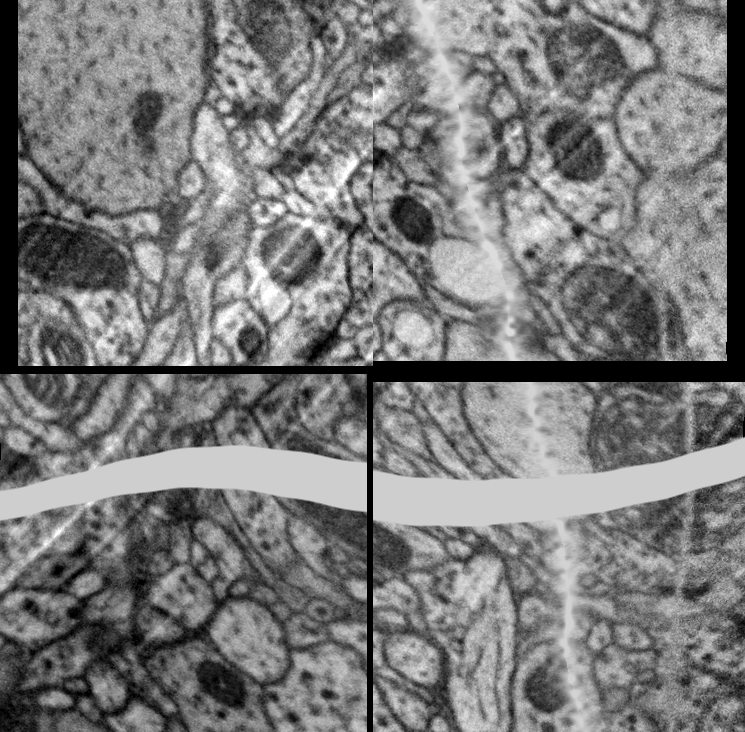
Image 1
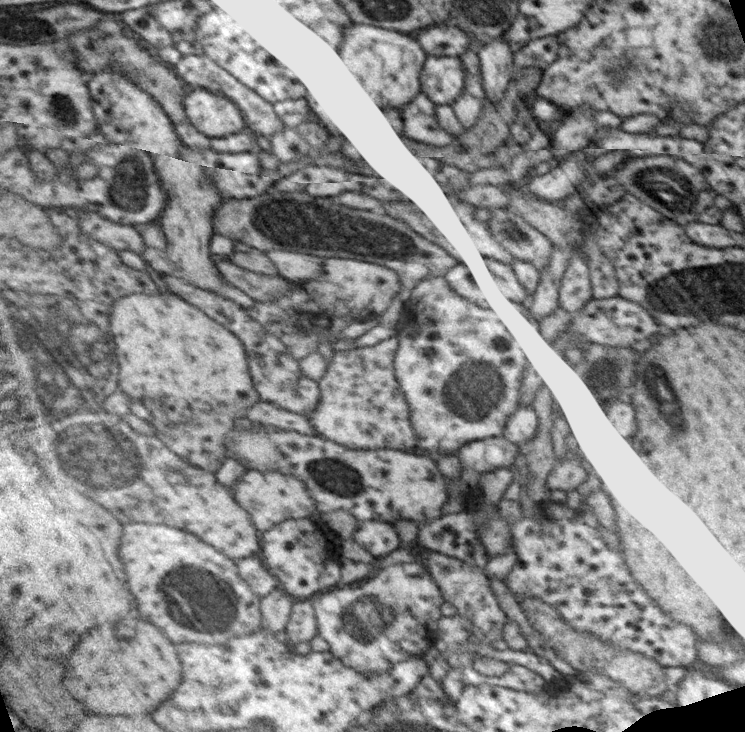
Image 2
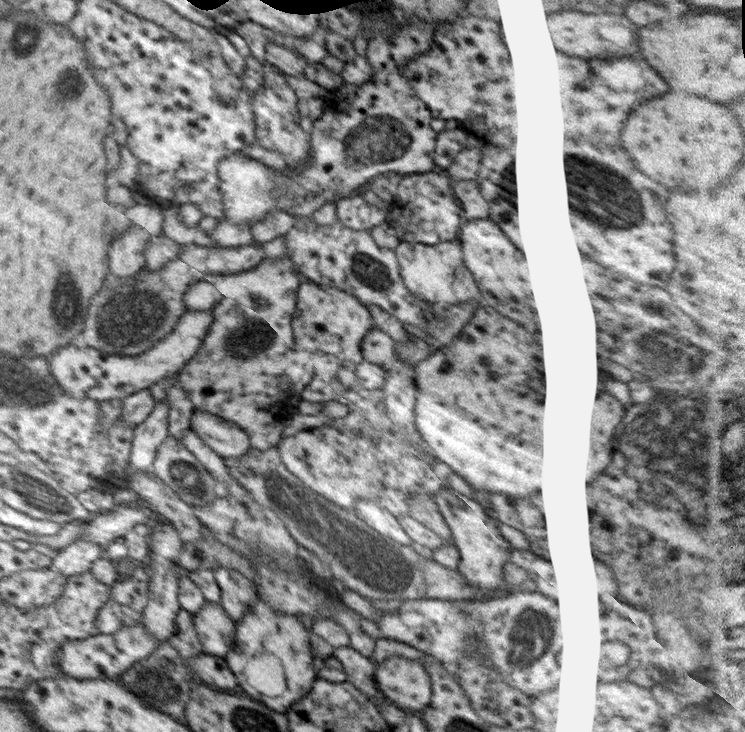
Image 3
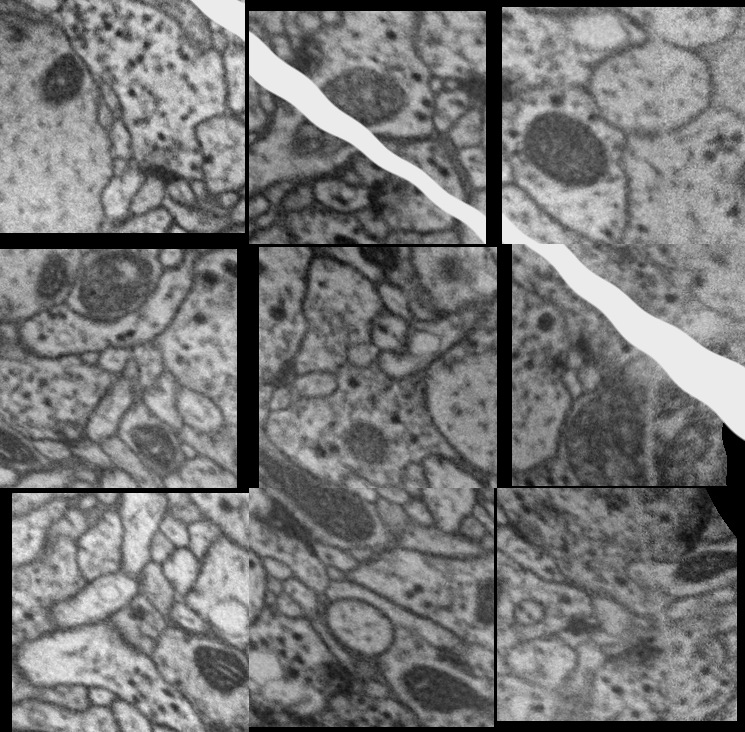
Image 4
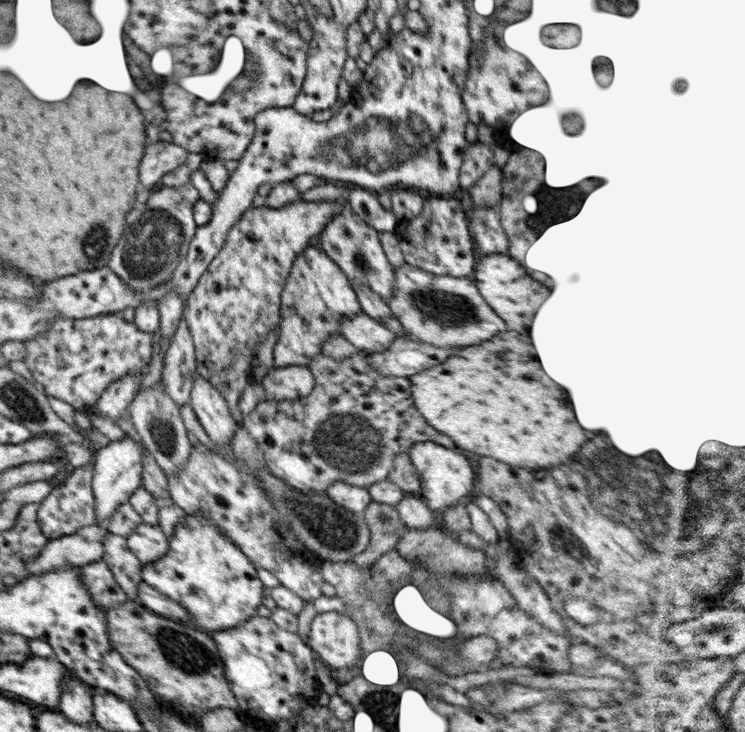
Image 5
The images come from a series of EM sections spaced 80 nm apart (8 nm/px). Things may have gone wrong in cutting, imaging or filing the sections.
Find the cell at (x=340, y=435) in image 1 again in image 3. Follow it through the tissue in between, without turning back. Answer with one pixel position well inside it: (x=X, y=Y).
(x=384, y=522)

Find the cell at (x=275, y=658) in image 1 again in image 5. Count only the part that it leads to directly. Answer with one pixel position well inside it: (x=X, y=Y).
(x=213, y=580)

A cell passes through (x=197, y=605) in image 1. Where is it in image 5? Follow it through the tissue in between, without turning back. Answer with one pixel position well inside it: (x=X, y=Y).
(x=149, y=545)

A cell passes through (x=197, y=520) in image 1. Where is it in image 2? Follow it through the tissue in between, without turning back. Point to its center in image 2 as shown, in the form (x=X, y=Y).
(x=419, y=123)

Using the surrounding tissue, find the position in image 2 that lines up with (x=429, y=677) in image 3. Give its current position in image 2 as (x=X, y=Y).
(x=190, y=122)

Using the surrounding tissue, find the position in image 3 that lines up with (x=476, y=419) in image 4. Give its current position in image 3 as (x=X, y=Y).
(x=466, y=430)

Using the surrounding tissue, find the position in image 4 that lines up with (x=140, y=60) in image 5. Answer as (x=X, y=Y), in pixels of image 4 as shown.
(x=98, y=85)

